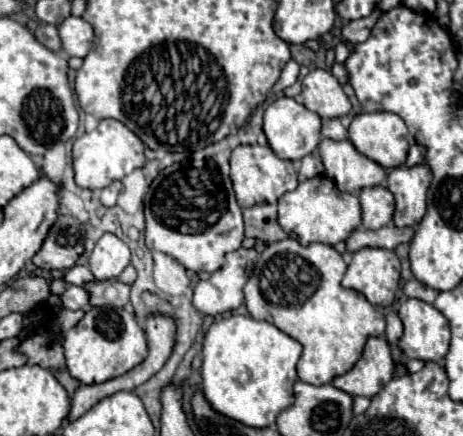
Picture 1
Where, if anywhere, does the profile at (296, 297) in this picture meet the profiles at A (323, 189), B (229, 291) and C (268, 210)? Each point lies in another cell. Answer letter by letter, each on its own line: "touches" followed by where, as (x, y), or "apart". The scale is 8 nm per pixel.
A: touches (311, 243)
B: touches (247, 278)
C: touches (275, 241)

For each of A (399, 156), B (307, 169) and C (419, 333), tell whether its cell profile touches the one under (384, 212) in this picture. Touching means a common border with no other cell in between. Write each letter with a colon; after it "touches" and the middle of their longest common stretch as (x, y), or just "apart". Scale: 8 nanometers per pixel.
A: apart
B: apart
C: apart

